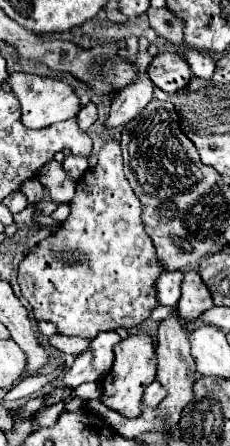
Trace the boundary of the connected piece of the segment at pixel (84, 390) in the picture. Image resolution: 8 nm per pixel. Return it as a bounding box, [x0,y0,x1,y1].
[74,383,100,401]

